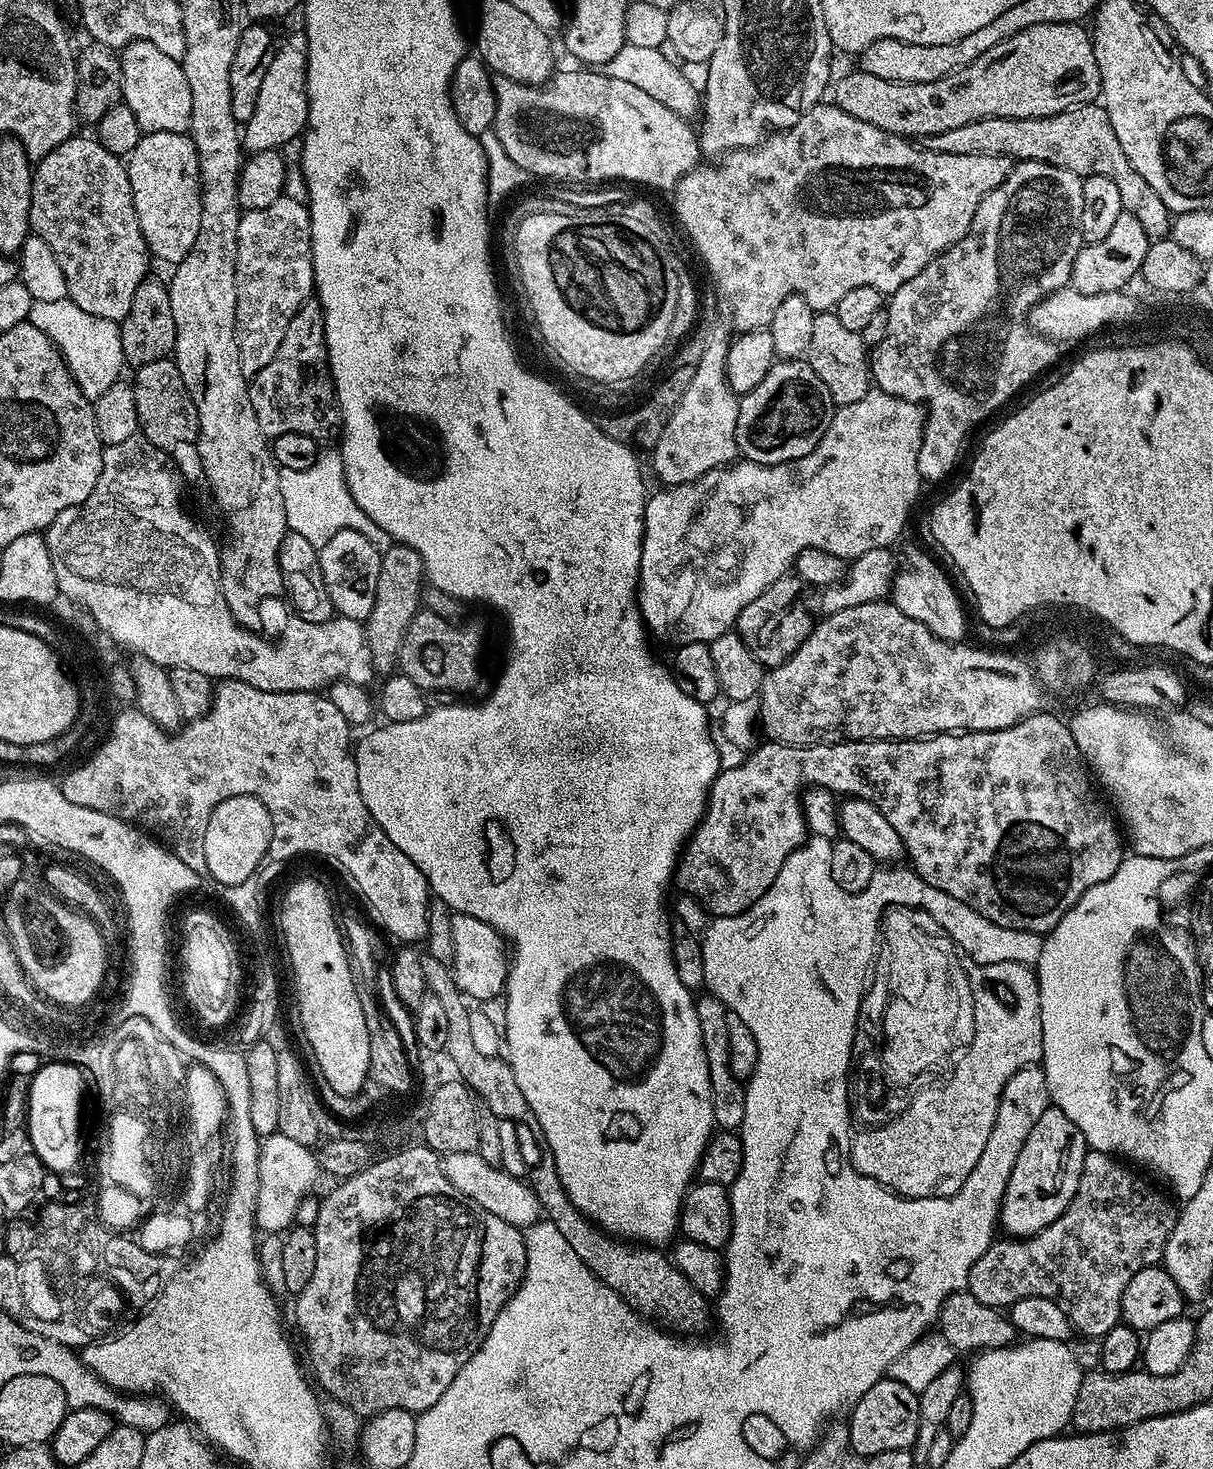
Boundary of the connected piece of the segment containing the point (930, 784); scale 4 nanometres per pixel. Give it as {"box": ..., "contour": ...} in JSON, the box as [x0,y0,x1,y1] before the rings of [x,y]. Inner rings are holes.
{"box":[674,710,1126,934],"contour":[[[1041,710],[1033,715],[1027,716],[1024,720],[1020,720],[1014,726],[1003,728],[1002,730],[990,730],[989,732],[962,732],[959,734],[937,734],[919,740],[843,740],[841,744],[777,744],[775,742],[764,742],[763,745],[763,743],[761,743],[759,746],[753,747],[751,751],[745,755],[744,761],[740,766],[735,766],[733,769],[722,770],[717,774],[712,788],[708,791],[708,804],[704,807],[704,817],[700,819],[700,825],[697,826],[692,832],[692,835],[689,836],[688,843],[684,845],[681,851],[680,859],[674,873],[675,883],[677,885],[680,883],[679,891],[683,893],[683,895],[693,896],[713,917],[737,916],[738,914],[742,914],[747,908],[754,906],[754,902],[758,902],[758,898],[762,898],[766,894],[766,890],[770,890],[770,886],[774,886],[774,878],[778,878],[778,870],[782,870],[782,862],[786,862],[786,858],[790,858],[790,854],[794,854],[794,850],[798,850],[810,835],[808,823],[804,820],[802,793],[811,787],[825,788],[828,792],[839,794],[844,798],[865,800],[873,804],[878,810],[882,810],[882,814],[886,814],[886,822],[890,822],[890,826],[894,826],[894,830],[898,830],[898,836],[902,838],[902,842],[904,843],[907,859],[909,861],[912,859],[910,864],[916,875],[921,876],[930,886],[934,886],[934,890],[938,890],[941,896],[954,898],[957,904],[964,904],[968,908],[974,909],[978,914],[982,914],[982,918],[986,918],[990,922],[994,922],[1003,928],[1039,932],[1041,934],[1051,933],[1058,926],[1058,922],[1062,922],[1062,918],[1065,914],[1076,905],[1078,898],[1082,898],[1082,894],[1086,890],[1090,890],[1090,886],[1098,886],[1098,882],[1106,882],[1106,878],[1110,878],[1114,874],[1114,870],[1118,870],[1118,866],[1124,861],[1126,852],[1125,849],[1120,849],[1120,840],[1122,844],[1122,832],[1118,827],[1117,821],[1114,819],[1113,813],[1109,811],[1109,809],[1109,813],[1104,809],[1104,804],[1100,801],[1101,793],[1099,791],[1096,793],[1095,790],[1092,789],[1092,784],[1094,785],[1093,777],[1090,775],[1089,769],[1086,767],[1084,761],[1080,758],[1080,751],[1074,742],[1072,731],[1068,728],[1067,723],[1065,723],[1063,719],[1060,721],[1058,717],[1047,716],[1046,713],[1047,711]]]}

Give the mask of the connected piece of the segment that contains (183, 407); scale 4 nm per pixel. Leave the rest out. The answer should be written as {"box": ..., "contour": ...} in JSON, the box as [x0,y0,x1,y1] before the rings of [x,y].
{"box":[130,359,200,450],"contour":[[[175,359],[150,362],[135,369],[134,375],[136,377],[131,377],[130,383],[134,390],[134,406],[138,410],[139,435],[165,450],[180,448],[183,444],[195,445],[196,435],[200,433],[198,410],[194,398],[190,398],[190,390],[186,390],[186,382],[182,382],[182,374],[178,374]]]}

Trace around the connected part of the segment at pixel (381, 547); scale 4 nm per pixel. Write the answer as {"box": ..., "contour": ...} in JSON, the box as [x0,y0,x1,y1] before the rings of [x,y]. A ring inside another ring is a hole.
{"box":[280,446,394,554],"contour":[[[328,446],[320,453],[320,457],[310,466],[310,470],[286,470],[280,469],[280,485],[282,486],[282,502],[286,502],[286,522],[289,532],[302,534],[310,546],[317,550],[324,548],[334,534],[342,530],[354,530],[354,534],[362,534],[374,550],[383,554],[390,550],[394,543],[392,536],[364,513],[364,508],[354,502],[350,490],[346,486],[344,467],[339,451],[335,447]]]}

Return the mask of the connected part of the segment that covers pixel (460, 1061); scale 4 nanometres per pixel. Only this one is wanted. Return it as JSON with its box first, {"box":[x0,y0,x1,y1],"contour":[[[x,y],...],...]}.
{"box":[420,954,532,1124],"contour":[[[427,954],[421,955],[420,960],[427,991],[436,996],[438,1002],[442,1002],[442,1010],[446,1014],[447,1020],[450,1021],[446,1025],[444,1052],[452,1059],[452,1064],[456,1067],[455,1075],[468,1085],[478,1097],[479,1103],[494,1113],[497,1119],[513,1120],[517,1124],[529,1123],[532,1120],[532,1112],[529,1110],[526,1098],[522,1095],[522,1090],[518,1090],[514,1070],[510,1070],[507,1059],[503,1055],[481,1054],[474,1046],[470,1035],[470,1004],[464,993],[458,990],[452,977],[451,967],[438,962],[438,958]]]}

